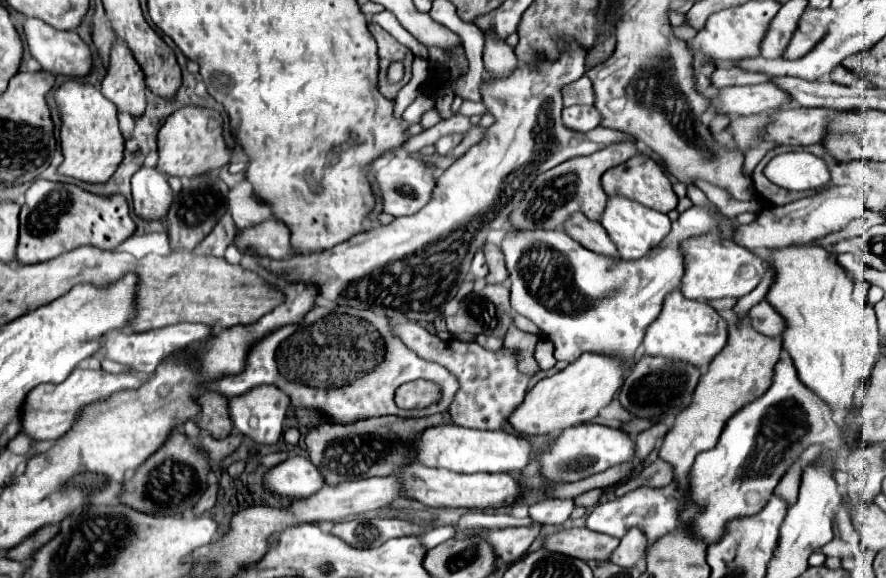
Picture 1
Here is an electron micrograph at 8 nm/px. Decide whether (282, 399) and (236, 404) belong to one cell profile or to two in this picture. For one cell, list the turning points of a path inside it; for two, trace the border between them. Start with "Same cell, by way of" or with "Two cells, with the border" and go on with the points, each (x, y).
Same cell, by way of (274, 396)

